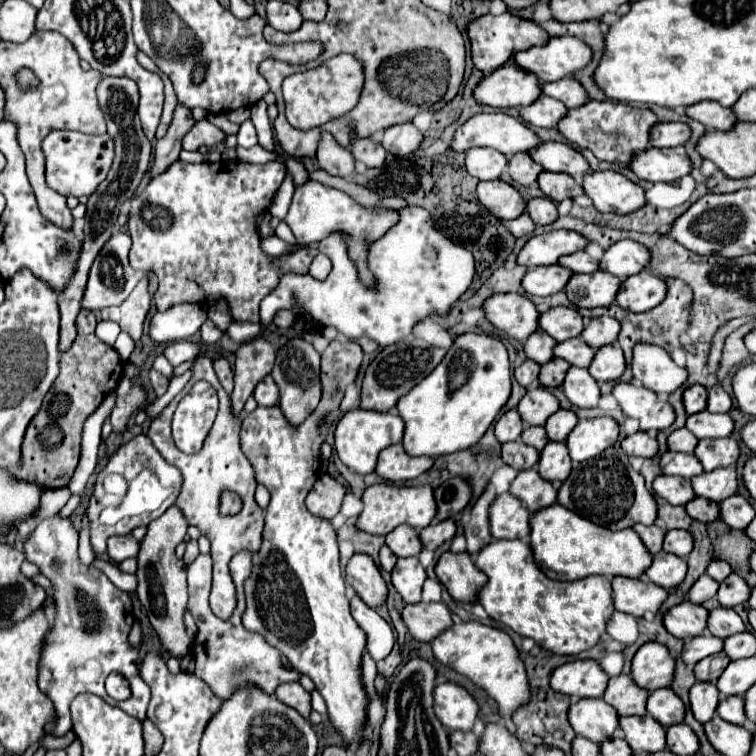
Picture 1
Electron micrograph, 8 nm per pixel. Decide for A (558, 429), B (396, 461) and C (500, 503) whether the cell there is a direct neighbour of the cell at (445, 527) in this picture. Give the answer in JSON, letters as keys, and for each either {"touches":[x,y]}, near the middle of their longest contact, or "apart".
{"A":"apart","B":"apart","C":"apart"}

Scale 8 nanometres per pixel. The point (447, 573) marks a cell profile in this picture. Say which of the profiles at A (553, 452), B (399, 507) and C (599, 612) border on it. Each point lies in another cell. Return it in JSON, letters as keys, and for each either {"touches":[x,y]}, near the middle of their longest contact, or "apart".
{"A":"apart","B":"apart","C":{"touches":[486,577]}}

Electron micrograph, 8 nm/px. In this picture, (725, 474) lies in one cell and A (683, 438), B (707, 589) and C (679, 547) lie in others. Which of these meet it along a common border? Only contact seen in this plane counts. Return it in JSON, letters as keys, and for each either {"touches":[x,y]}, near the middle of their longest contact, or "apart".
{"A":"apart","B":"apart","C":"apart"}

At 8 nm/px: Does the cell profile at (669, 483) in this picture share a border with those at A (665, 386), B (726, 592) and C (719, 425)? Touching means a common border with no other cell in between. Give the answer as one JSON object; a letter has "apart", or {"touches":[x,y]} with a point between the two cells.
{"A":"apart","B":"apart","C":"apart"}

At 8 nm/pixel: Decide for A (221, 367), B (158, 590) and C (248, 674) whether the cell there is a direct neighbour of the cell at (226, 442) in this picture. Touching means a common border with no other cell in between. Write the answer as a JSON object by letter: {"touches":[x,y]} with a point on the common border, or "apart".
{"A":{"touches":[218,378]},"B":{"touches":[182,513]},"C":{"touches":[233,582]}}

